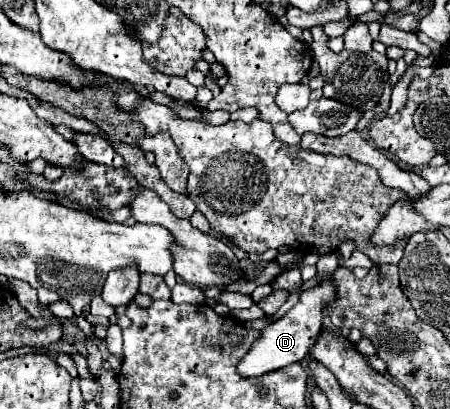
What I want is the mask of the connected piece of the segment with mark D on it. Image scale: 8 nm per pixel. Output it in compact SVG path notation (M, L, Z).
M333 277L321 281L313 289L301 291L301 297L293 309L289 309L279 321L265 327L261 331L261 337L253 343L249 353L239 361L237 371L241 377L259 377L263 373L293 365L297 361L303 361L309 355L309 349L313 349L313 341L317 341L323 321L325 321L325 305L329 301L337 301L337 285L333 285Z

